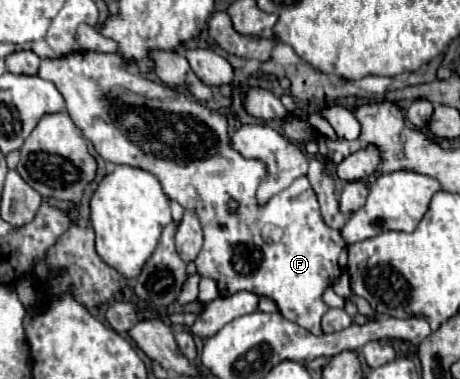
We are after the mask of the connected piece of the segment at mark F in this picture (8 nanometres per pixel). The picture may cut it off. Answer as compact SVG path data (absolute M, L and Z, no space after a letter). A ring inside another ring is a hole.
M74 51L64 57L44 59L40 63L38 75L58 85L58 91L66 99L66 111L102 159L116 165L132 165L154 173L160 179L164 193L172 201L196 213L202 223L204 245L194 263L198 267L198 275L210 277L218 283L220 295L234 295L238 291L252 291L256 295L264 295L278 305L278 311L288 321L302 325L314 335L322 333L320 319L328 311L328 305L322 301L322 293L342 275L345 262L340 255L344 251L347 253L348 244L338 229L332 229L324 223L316 193L306 177L298 177L288 189L270 197L268 203L256 205L256 189L266 179L268 169L264 161L244 159L236 149L232 149L228 135L228 119L216 111L210 111L206 105L188 99L184 93L178 93L164 85L156 85L152 89L174 93L172 99L148 99L132 91L136 87L138 91L148 91L148 83L152 81L142 79L132 69L126 69L124 61L114 53L108 55L96 51ZM230 201L238 203L236 211L230 211Z

